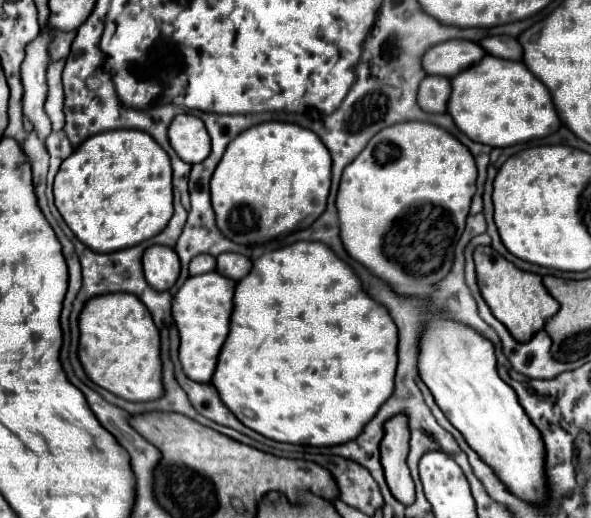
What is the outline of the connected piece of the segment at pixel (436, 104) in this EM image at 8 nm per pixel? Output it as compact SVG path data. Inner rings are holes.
M427 75L423 79L423 83L419 85L419 91L417 91L419 107L427 113L445 113L445 109L447 109L447 91L451 91L447 87L447 83L449 83L449 79L445 79L445 77Z

